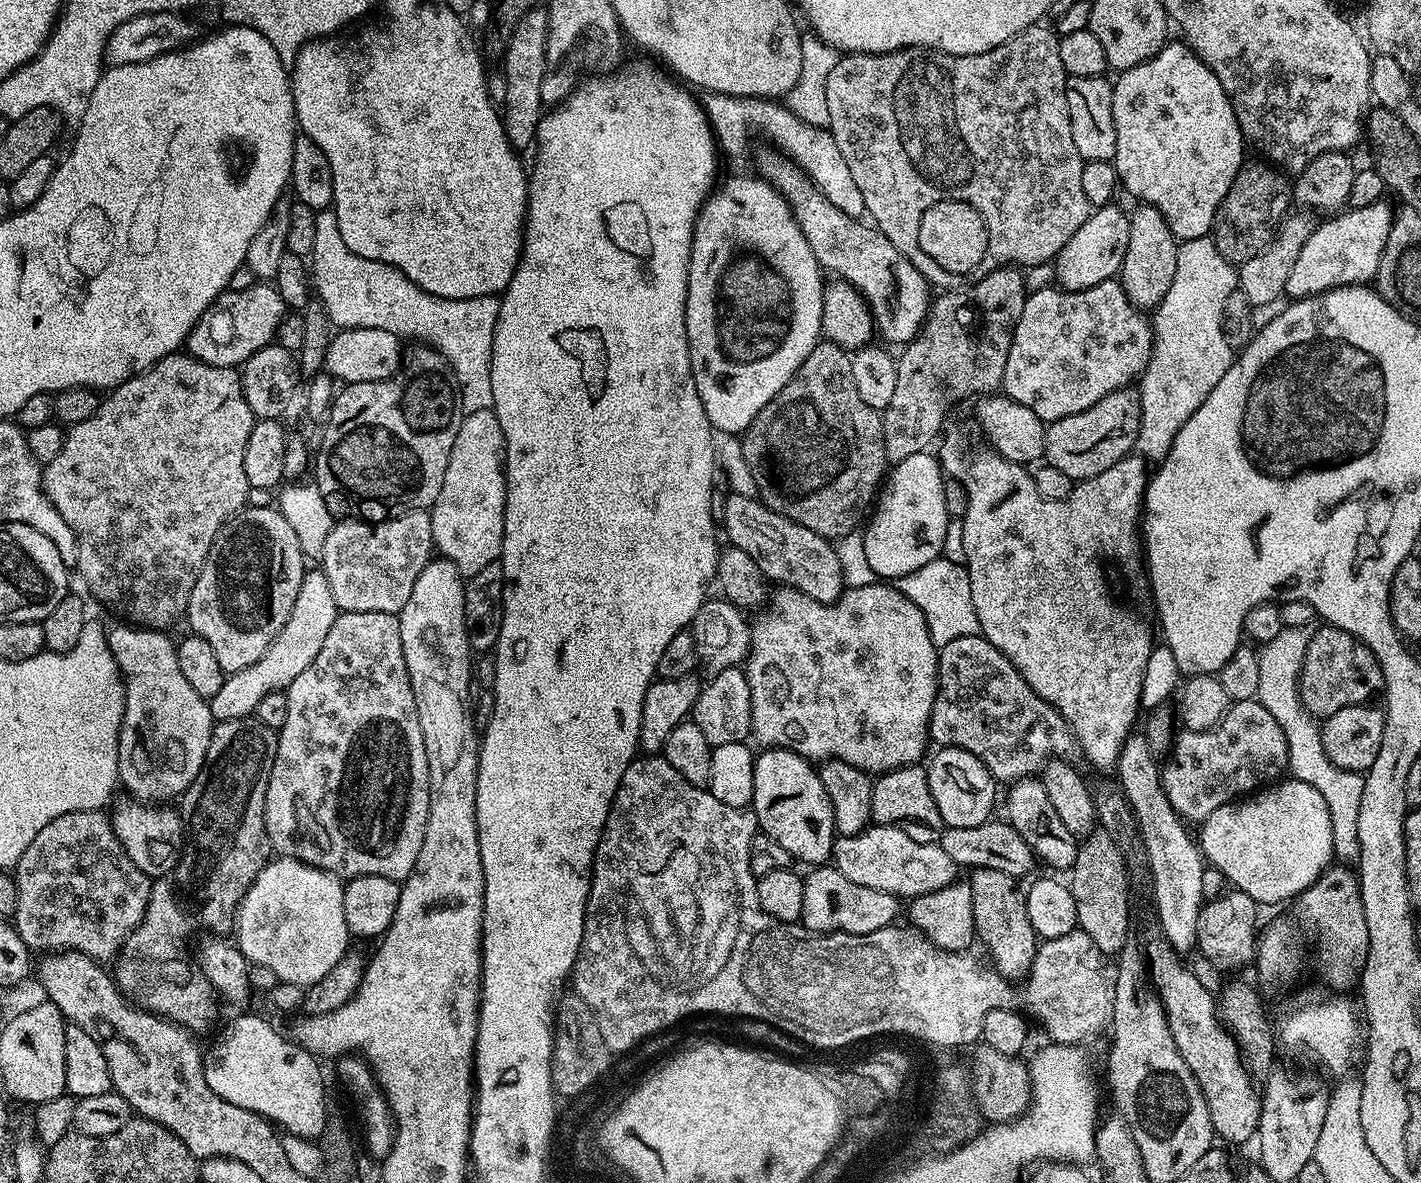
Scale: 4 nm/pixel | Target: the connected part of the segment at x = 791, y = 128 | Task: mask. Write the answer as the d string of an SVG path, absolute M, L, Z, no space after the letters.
M717 92L705 93L702 98L700 105L706 113L717 147L723 153L725 151L734 156L742 153L746 148L748 130L759 130L775 143L773 145L783 155L804 171L825 200L830 201L845 217L859 219L865 215L862 192L854 182L854 176L850 173L846 160L842 158L829 129L800 119L777 101L722 95Z

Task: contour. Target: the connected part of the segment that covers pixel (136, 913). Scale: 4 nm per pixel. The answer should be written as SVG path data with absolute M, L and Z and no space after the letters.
M99 809L70 811L48 822L23 851L12 877L16 886L12 921L29 951L74 951L97 962L111 961L129 933L144 920L153 886L151 875L138 867L121 846L109 815Z

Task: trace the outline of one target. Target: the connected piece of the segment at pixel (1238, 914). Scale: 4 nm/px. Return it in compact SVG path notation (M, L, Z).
M1228 890L1228 893L1216 898L1209 899L1200 909L1198 916L1197 949L1199 953L1207 958L1215 969L1228 974L1230 970L1238 970L1248 965L1254 958L1254 952L1258 950L1258 936L1256 940L1256 911L1258 905L1256 900L1250 898L1245 892Z

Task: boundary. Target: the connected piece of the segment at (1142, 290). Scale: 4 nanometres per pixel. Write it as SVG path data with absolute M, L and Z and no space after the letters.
M1141 203L1136 207L1140 208L1130 212L1130 246L1126 246L1126 258L1119 270L1118 282L1137 308L1152 310L1162 302L1166 290L1170 290L1170 282L1174 282L1180 244L1164 215L1153 204Z

